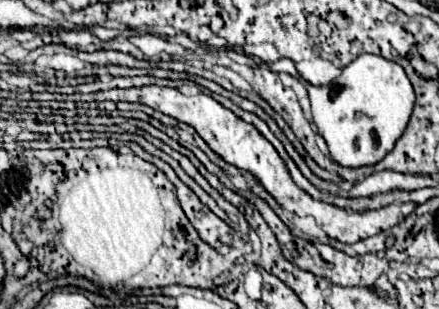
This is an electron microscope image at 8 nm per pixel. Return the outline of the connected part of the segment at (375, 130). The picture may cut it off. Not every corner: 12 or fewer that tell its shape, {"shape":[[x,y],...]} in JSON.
{"shape":[[367,53],[325,87],[307,83],[329,157],[379,163],[415,93],[403,67]]}

